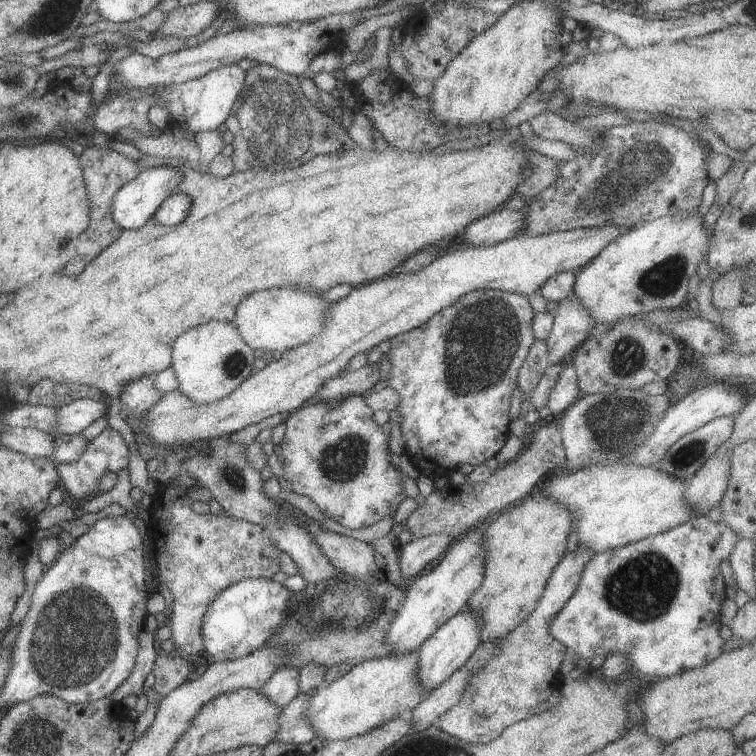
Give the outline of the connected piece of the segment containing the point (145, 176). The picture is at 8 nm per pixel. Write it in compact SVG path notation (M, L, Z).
M162 166L158 168L143 168L142 172L124 184L112 198L112 220L122 229L138 229L153 219L160 204L170 196L178 192L178 184L182 182L182 170L180 167Z

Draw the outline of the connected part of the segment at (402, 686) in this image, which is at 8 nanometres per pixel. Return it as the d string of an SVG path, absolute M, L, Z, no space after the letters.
M418 650L370 659L352 667L341 679L319 688L307 709L307 719L317 736L331 741L346 740L366 734L398 717L408 720L411 712L432 692L419 683L418 661Z

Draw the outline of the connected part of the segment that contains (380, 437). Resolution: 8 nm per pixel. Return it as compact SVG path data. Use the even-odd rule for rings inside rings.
M352 395L346 397L340 401L340 404L333 402L314 402L311 401L299 409L296 409L292 414L287 416L286 423L286 433L285 440L280 445L280 450L282 450L282 455L280 456L280 462L282 462L282 468L284 468L284 481L290 484L291 490L298 495L308 497L312 502L318 505L318 508L326 514L328 517L333 518L336 522L342 524L342 526L347 526L348 528L368 528L372 526L375 522L386 518L386 516L391 516L394 518L396 508L400 506L400 502L406 499L407 496L402 490L402 476L398 474L395 466L392 466L392 462L388 460L388 438L390 438L390 424L386 423L383 426L376 424L374 422L374 416L372 408L364 402L364 397L357 395Z

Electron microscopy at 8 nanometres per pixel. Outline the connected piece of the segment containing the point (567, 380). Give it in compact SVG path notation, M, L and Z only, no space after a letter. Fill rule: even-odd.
M570 361L562 363L562 370L558 374L558 380L550 392L550 399L547 407L552 416L558 418L565 412L576 400L582 396L577 384L576 368Z

